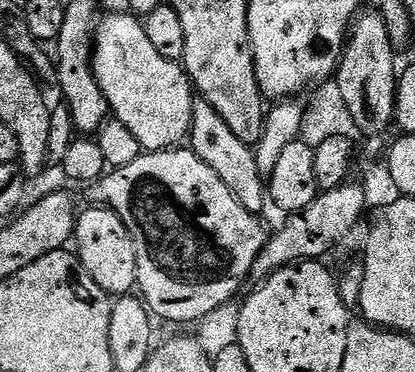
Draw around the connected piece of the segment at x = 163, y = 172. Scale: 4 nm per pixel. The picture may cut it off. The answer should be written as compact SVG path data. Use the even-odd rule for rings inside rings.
M189 147L142 152L135 163L106 172L91 192L98 206L117 212L131 235L137 252L136 288L150 314L177 325L200 323L211 311L232 302L241 284L250 280L253 265L267 240L267 233L257 222L260 220L245 210L243 203L227 191L223 179Z

